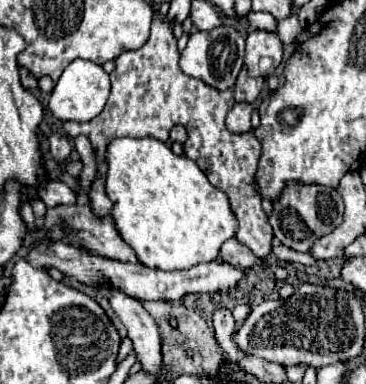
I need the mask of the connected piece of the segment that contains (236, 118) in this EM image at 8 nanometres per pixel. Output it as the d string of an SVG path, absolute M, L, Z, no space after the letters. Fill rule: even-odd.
M248 102L234 104L234 108L226 116L226 128L230 132L234 132L234 134L250 132L252 130L252 126L250 126L250 112L252 112L252 106Z

